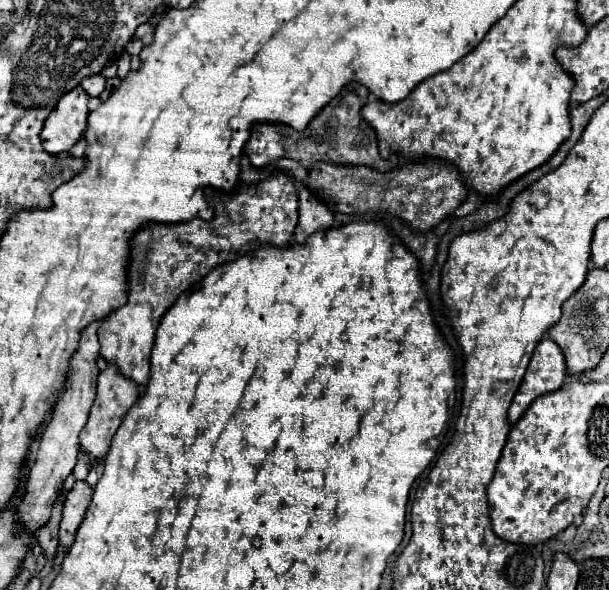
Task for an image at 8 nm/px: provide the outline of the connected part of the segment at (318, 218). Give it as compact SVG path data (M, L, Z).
M300 188L300 222L294 232L294 240L298 244L306 244L306 238L314 232L328 230L334 224L334 214L328 210L326 204L322 204L314 194L310 194L308 188Z

